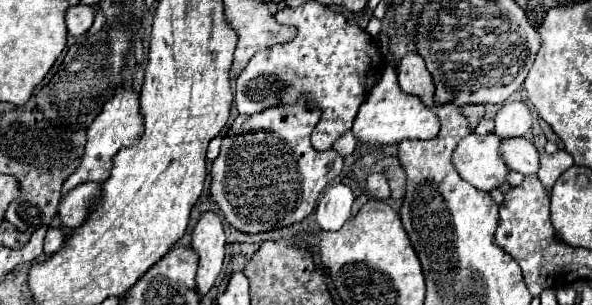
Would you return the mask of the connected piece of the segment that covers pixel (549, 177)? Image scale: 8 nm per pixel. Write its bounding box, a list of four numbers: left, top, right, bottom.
[539,151,575,187]

